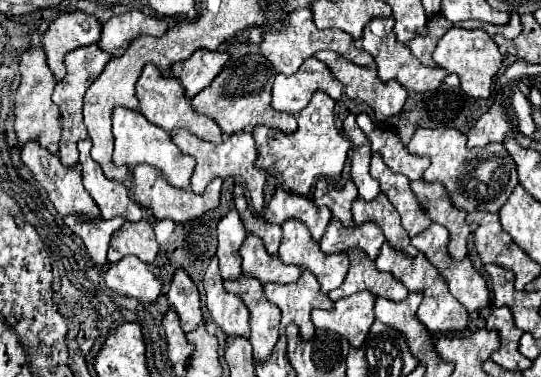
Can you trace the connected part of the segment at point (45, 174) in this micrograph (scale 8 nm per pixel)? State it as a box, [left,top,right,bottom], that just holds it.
[21,141,101,219]

